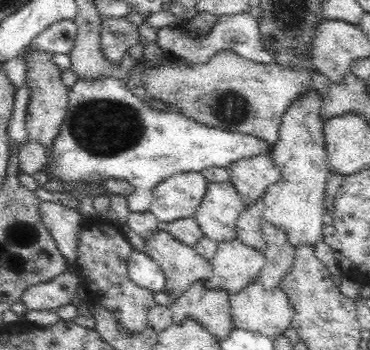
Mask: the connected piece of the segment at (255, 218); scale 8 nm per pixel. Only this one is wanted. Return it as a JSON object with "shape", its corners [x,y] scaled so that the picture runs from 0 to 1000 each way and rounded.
{"shape":[[[708,566],[697,569],[692,580],[668,589],[649,609],[638,643],[635,680],[649,683],[649,691],[676,703],[681,711],[697,711],[703,720],[711,720],[719,703],[705,654],[714,597],[716,580]]]}

